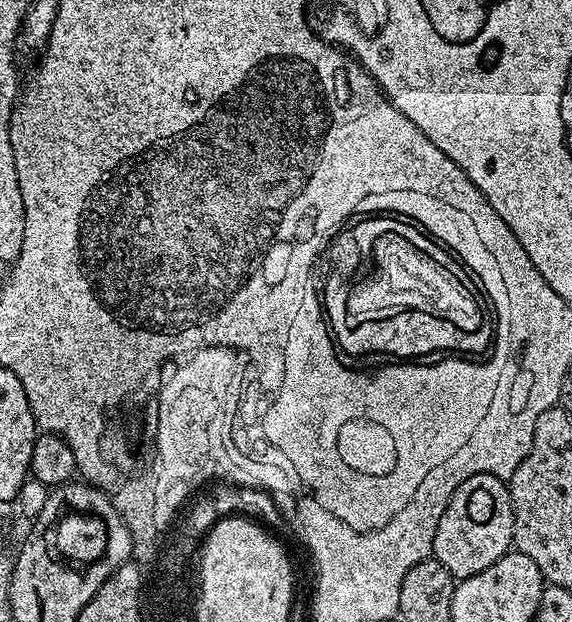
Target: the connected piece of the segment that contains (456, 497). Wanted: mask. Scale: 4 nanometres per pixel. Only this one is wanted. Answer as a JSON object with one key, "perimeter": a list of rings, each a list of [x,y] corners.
{"perimeter":[[[487,473],[467,477],[467,481],[463,481],[463,485],[459,485],[459,489],[455,489],[443,517],[439,517],[439,527],[435,529],[432,558],[437,559],[439,565],[443,565],[443,569],[447,569],[447,573],[451,573],[454,580],[457,581],[471,577],[475,573],[483,573],[483,569],[487,569],[487,565],[495,565],[495,561],[499,561],[499,557],[509,554],[514,546],[514,525],[513,502],[508,482]]]}

